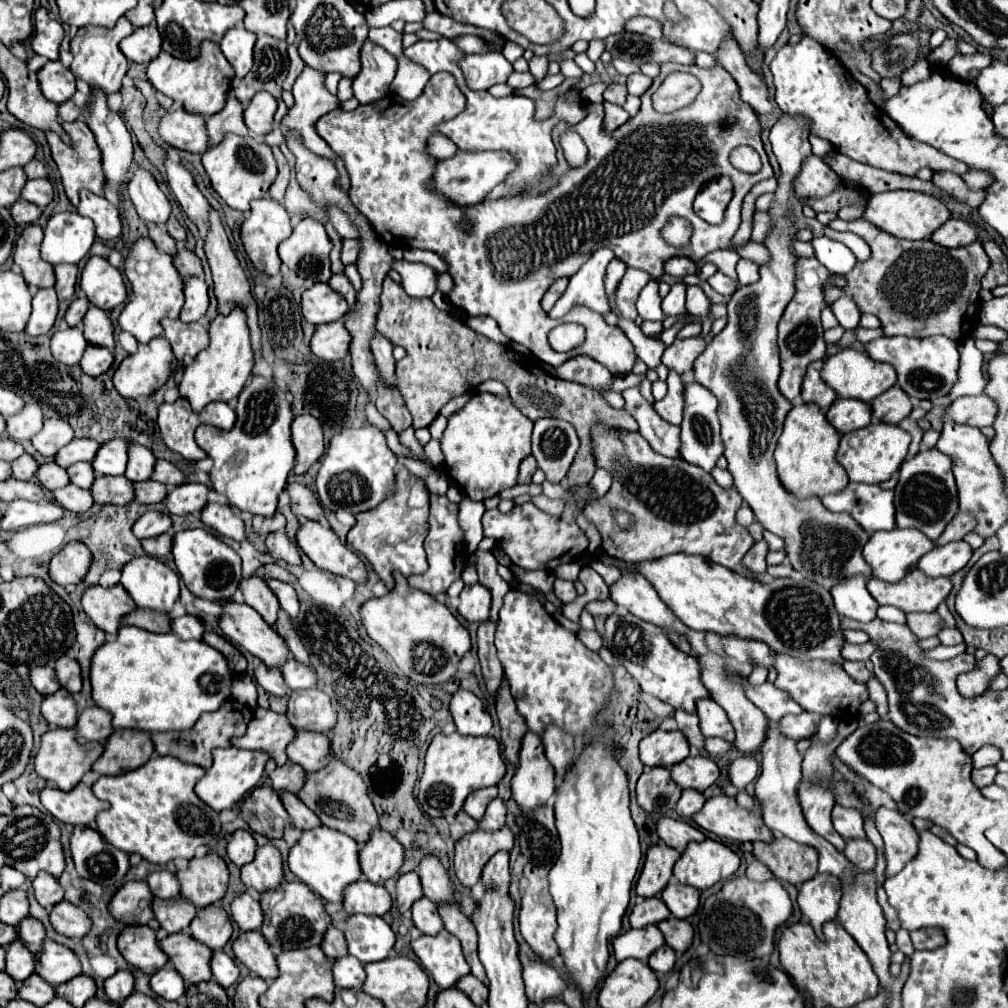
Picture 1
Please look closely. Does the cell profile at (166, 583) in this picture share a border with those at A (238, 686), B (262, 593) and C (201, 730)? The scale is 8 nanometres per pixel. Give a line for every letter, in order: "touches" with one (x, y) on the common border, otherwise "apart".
A: apart
B: apart
C: apart

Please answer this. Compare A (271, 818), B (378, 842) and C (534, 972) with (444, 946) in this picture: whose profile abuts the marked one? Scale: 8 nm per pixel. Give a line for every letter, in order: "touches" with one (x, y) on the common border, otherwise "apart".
A: apart
B: apart
C: apart

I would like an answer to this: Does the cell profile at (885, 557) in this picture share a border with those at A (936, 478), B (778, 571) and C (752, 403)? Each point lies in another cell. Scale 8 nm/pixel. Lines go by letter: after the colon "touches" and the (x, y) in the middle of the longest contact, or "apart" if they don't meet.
A: touches (918, 530)
B: apart
C: touches (864, 557)

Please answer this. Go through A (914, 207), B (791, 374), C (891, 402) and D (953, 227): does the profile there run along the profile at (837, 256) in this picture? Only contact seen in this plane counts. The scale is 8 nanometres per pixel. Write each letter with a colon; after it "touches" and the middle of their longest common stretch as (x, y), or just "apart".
A: apart
B: touches (827, 268)
C: apart
D: apart

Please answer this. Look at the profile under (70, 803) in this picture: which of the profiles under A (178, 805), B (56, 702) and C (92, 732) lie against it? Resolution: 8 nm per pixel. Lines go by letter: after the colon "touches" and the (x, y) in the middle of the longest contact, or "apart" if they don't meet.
A: touches (100, 800)
B: apart
C: apart

